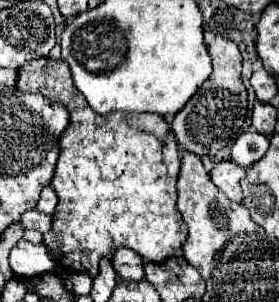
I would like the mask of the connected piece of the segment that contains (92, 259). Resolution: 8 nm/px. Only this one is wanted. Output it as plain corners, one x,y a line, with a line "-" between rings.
39,58
39,60
31,60
27,62
21,70
19,70
19,80
17,80
17,90
21,92
41,92
43,96
47,96
49,100
55,100
55,102
61,102
69,114
71,114
71,124
69,128
63,132
61,136
61,154
59,154
59,162
57,162
57,168
55,168
55,176
53,176
53,182
51,186
55,188
57,196
59,196
59,204
57,204
57,212
55,212
55,222
53,222
53,228
43,234
43,242
51,254
51,258
61,266
61,268
67,268
67,270
77,270
77,272
89,272
91,276
95,276
99,272
99,260
101,258
107,258
111,260
115,250
117,248
131,248
135,250
139,256
145,258
145,262
163,262
163,260
169,260
171,256
177,256
177,252
181,250
183,242
187,240
187,224
181,220
181,214
179,210
175,208
175,200
177,200
177,176
179,176
179,166
181,166
181,160
179,160
179,146
177,146
177,140
169,128
169,124
161,118
161,116
155,116
155,114
131,114
127,116
127,112
111,112
111,116
99,116
97,112
91,110
91,106
87,104
87,100
83,100
83,94
75,88
73,80
71,80
71,70
67,66
67,62
63,60
51,60
51,58

